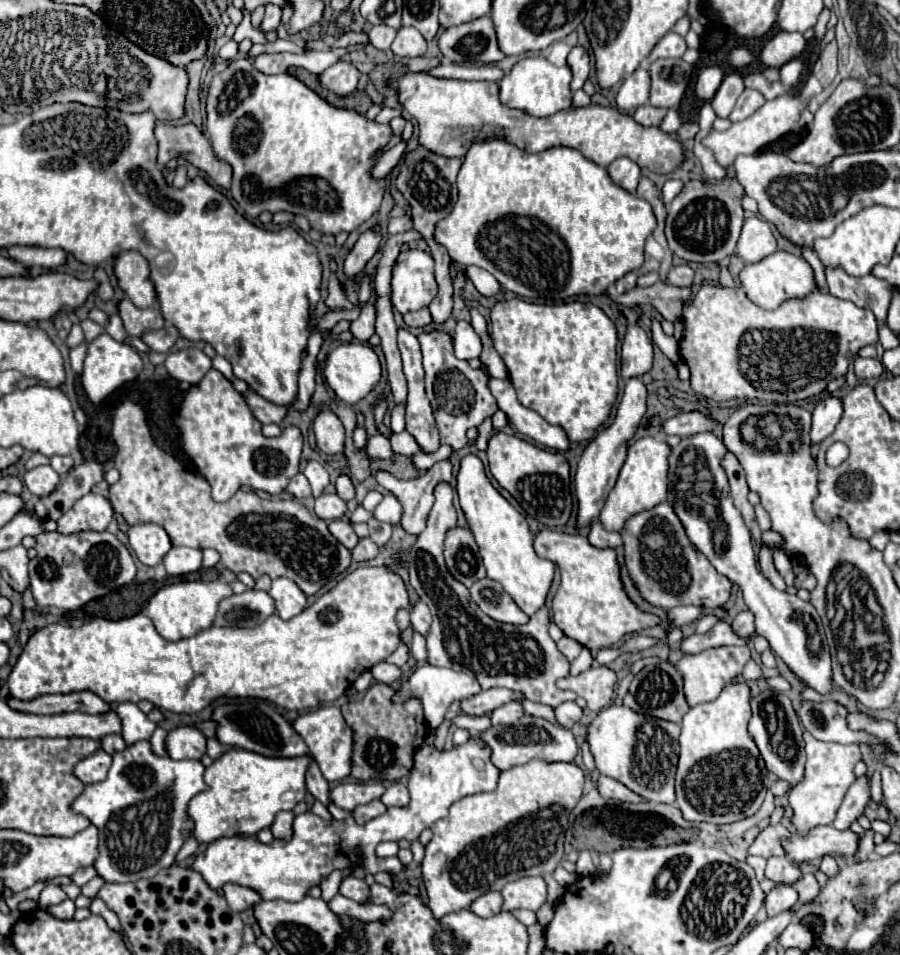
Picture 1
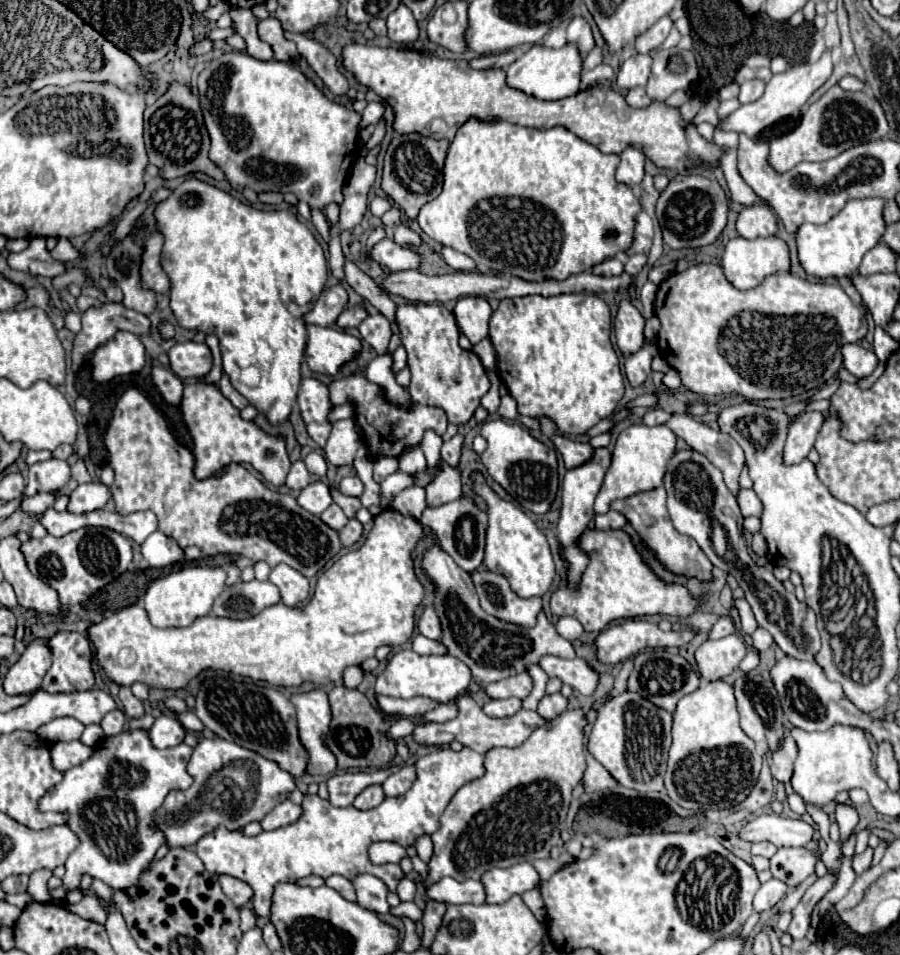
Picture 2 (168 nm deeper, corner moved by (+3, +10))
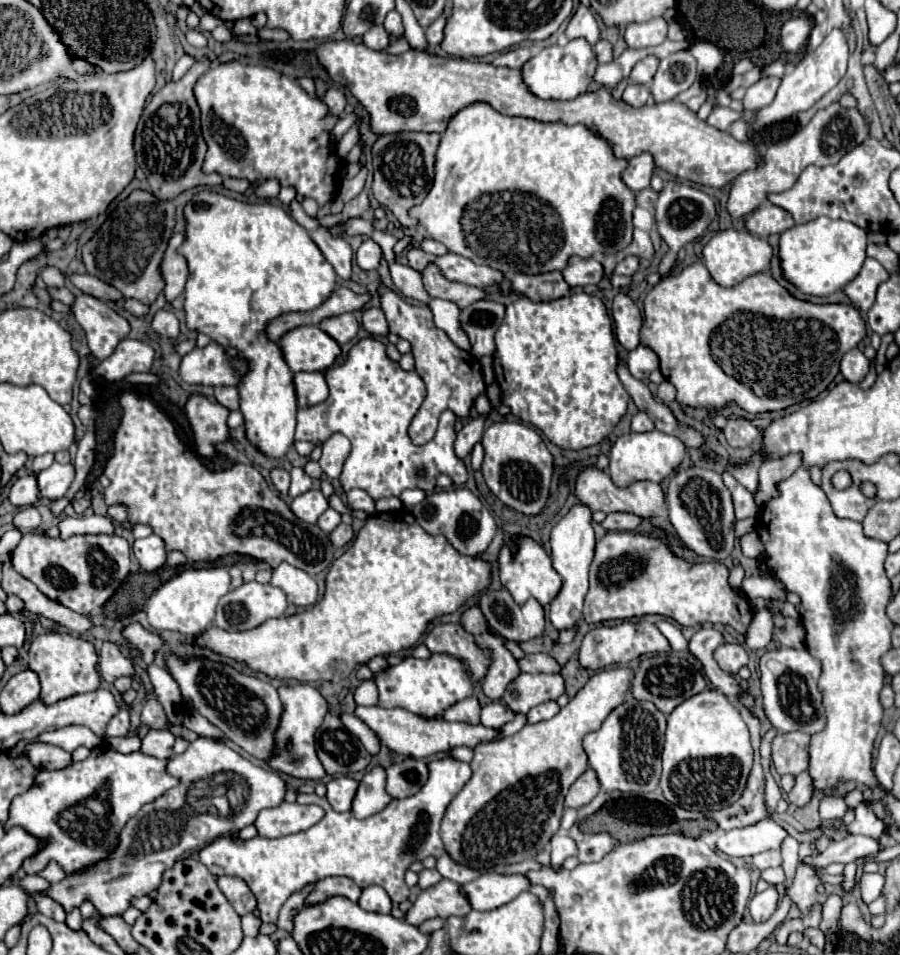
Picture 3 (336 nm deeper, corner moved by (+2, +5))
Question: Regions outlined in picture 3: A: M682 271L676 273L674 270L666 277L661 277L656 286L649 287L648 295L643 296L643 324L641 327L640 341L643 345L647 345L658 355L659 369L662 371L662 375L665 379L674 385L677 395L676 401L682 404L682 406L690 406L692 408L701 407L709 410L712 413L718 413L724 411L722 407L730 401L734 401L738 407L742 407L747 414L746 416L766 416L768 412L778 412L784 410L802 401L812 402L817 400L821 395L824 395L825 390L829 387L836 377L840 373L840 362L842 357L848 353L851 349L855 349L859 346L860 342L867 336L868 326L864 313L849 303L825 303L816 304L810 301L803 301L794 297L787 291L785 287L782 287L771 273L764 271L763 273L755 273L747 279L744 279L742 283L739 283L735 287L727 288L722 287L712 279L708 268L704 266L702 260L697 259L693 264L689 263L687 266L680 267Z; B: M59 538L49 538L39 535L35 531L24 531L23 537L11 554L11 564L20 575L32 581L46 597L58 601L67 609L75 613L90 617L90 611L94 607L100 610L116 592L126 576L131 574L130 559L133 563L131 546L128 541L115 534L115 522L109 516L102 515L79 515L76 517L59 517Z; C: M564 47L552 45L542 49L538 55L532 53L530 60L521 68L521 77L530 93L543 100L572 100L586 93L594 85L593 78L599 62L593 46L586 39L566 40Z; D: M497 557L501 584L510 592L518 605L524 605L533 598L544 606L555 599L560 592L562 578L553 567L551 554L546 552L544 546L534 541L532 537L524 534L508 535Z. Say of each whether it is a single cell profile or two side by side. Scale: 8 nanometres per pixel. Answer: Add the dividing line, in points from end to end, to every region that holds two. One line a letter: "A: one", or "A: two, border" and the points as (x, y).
A: one
B: two, border (115, 534), (79, 533), (62, 539), (58, 538)
C: one
D: one

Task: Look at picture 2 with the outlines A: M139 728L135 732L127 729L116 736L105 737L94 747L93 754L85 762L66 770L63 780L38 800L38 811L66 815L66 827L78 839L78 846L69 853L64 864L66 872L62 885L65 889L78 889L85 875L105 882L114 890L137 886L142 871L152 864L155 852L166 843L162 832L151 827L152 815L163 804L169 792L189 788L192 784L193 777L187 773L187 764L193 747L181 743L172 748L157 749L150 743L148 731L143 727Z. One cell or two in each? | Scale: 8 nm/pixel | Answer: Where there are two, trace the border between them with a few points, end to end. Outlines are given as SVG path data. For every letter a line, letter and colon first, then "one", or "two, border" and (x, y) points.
A: one

